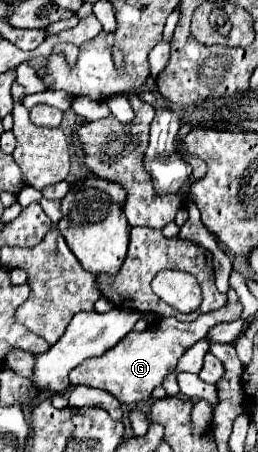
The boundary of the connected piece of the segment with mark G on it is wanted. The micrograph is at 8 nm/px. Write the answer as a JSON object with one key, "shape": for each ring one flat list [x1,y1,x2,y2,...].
{"shape":[[235,303,235,305,225,305,219,311,199,315,199,319,195,319,191,323,181,323,173,317,161,319,143,333,131,331,129,337,119,341,111,351,103,353,103,357,86,359,69,373,69,379,73,385,87,385,87,387,109,391,123,405,143,403,151,397,151,391,161,385,165,375,175,371,179,357,193,343,203,339,213,325,223,323,223,321,235,321,239,315,241,315,241,303]]}

